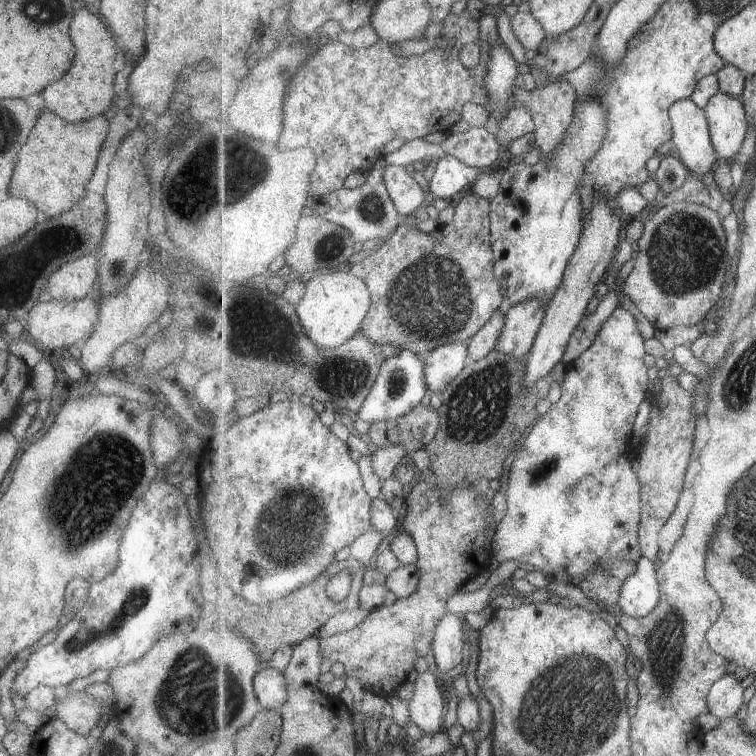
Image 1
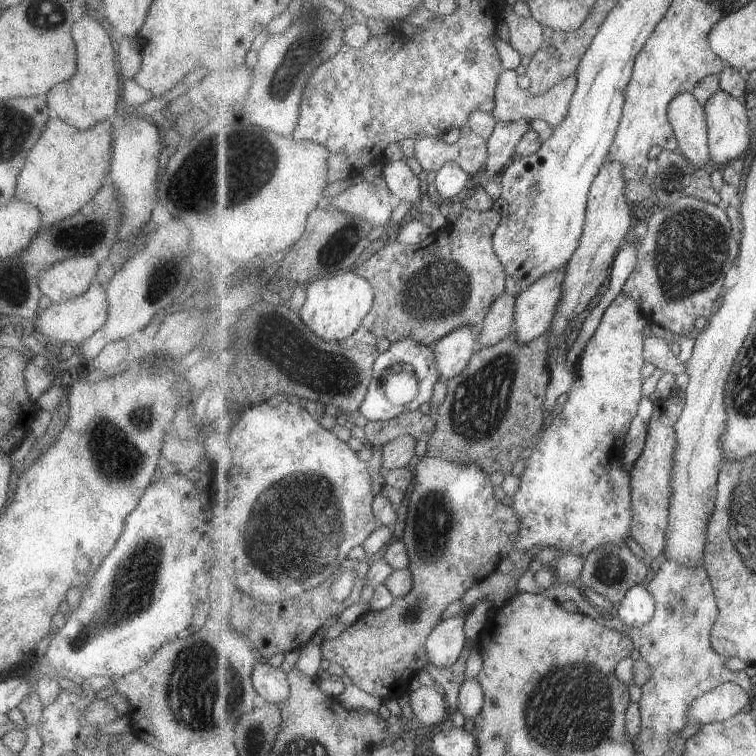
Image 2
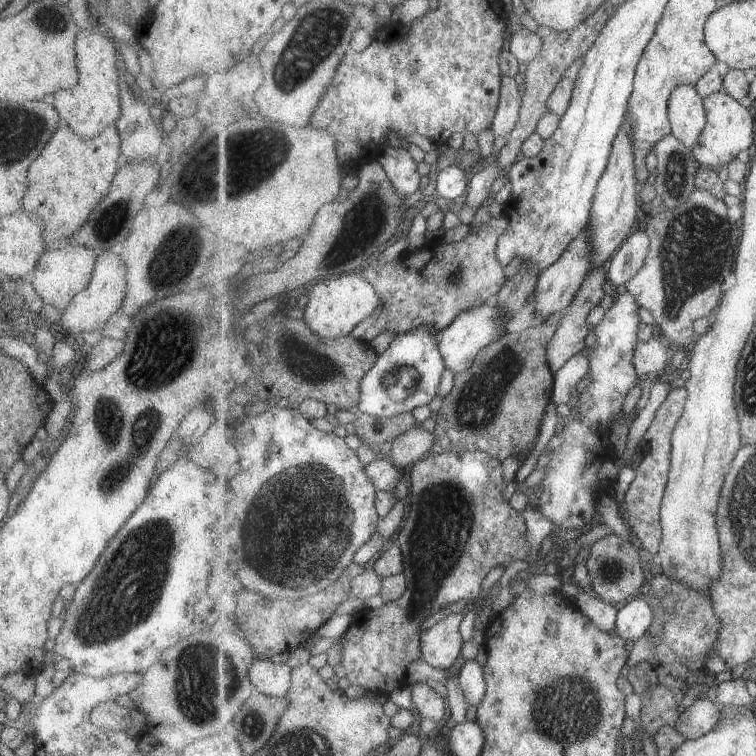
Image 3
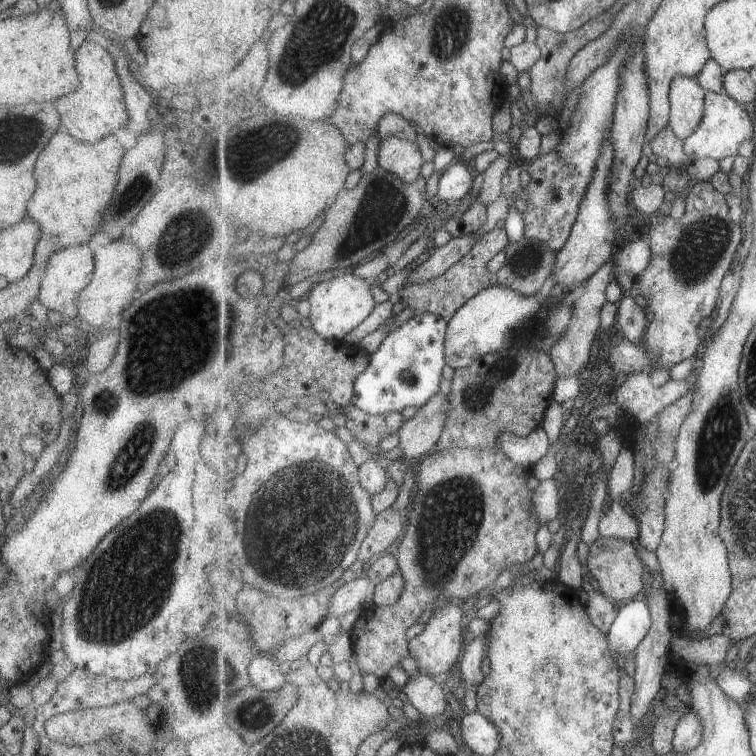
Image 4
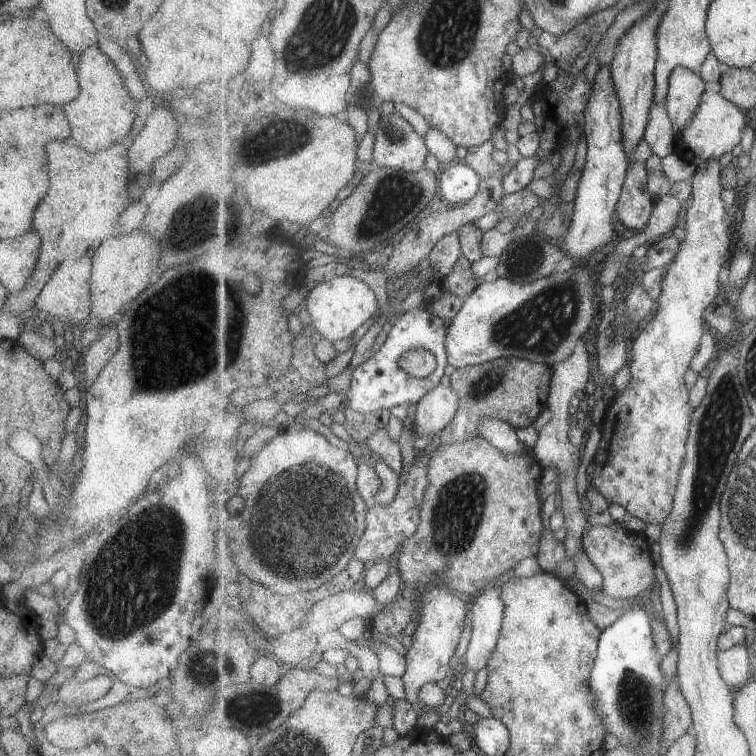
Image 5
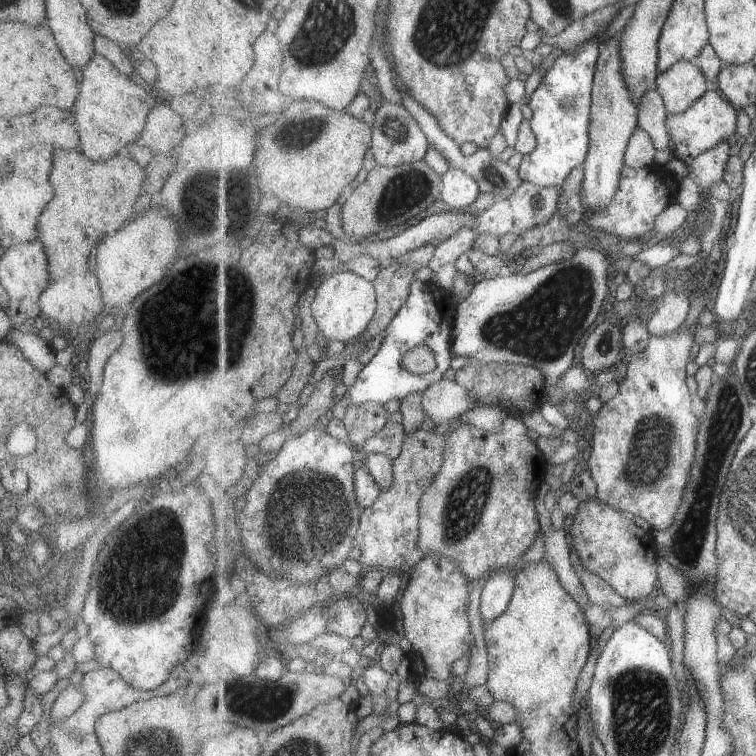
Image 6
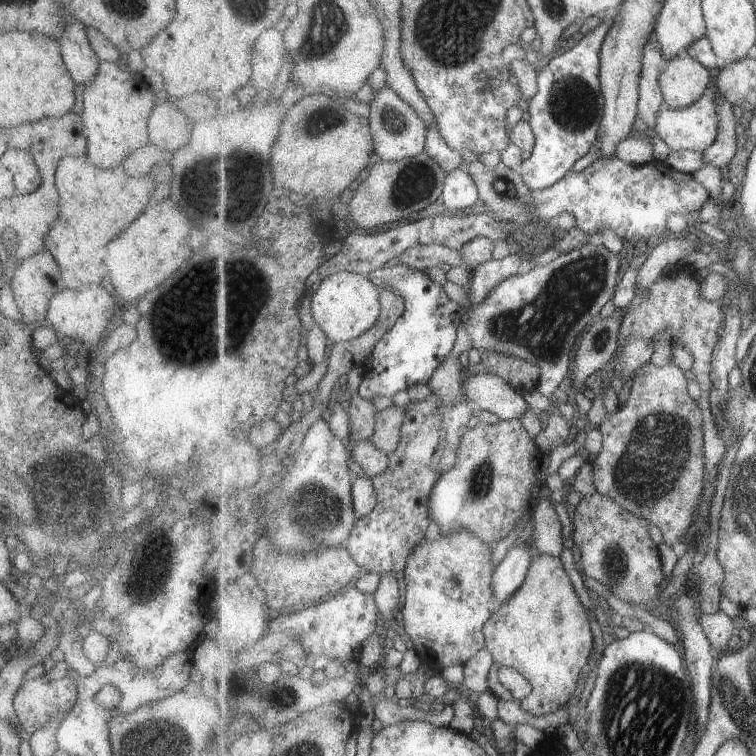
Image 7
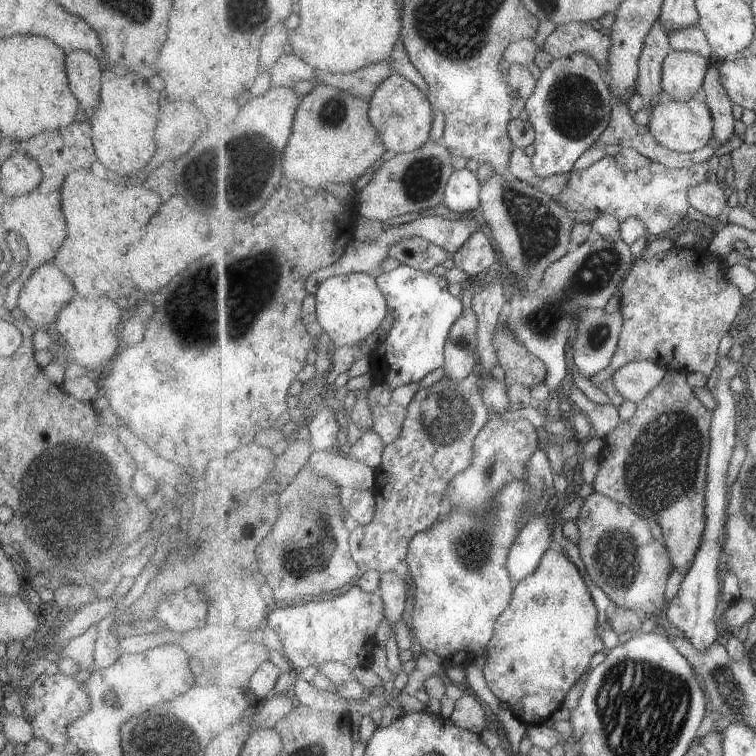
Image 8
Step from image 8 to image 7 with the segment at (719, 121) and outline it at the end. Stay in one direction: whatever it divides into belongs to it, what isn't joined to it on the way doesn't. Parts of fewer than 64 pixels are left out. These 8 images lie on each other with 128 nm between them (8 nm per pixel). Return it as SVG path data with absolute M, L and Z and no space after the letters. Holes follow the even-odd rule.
M722 96L717 99L717 110L721 116L719 134L715 144L703 152L703 160L705 160L705 165L713 164L713 166L721 169L733 161L739 150L735 128L740 122L737 121L737 116L733 114L733 105Z

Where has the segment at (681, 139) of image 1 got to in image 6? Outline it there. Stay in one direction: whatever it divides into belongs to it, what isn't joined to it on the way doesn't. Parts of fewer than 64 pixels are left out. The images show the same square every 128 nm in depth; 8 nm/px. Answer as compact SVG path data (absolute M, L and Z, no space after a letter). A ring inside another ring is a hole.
M694 60L676 62L657 79L657 90L665 101L669 114L689 110L709 90L707 76Z

